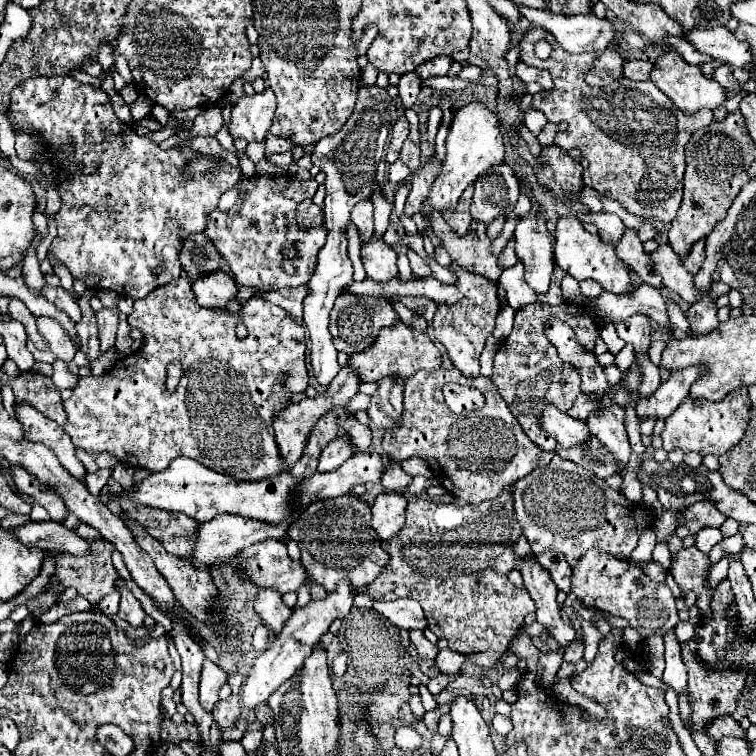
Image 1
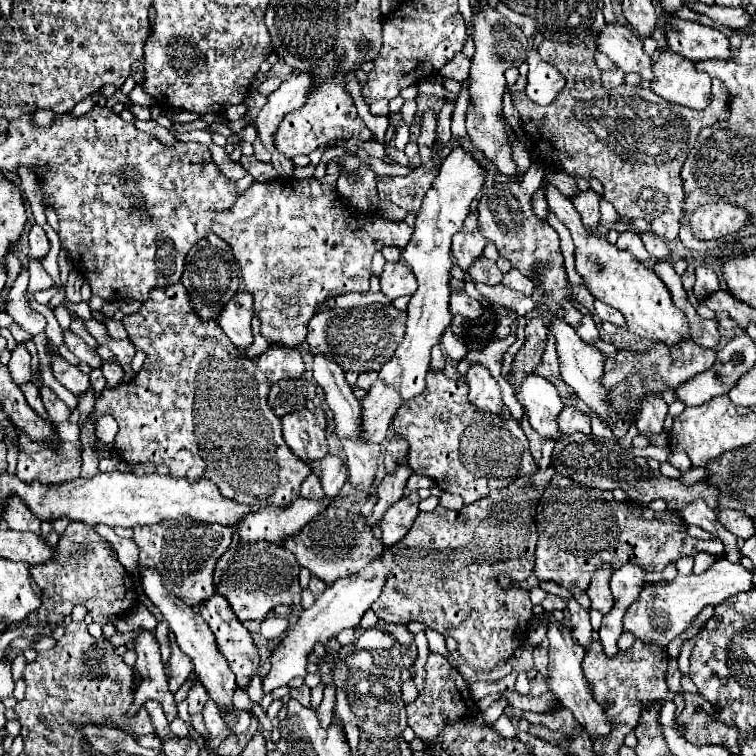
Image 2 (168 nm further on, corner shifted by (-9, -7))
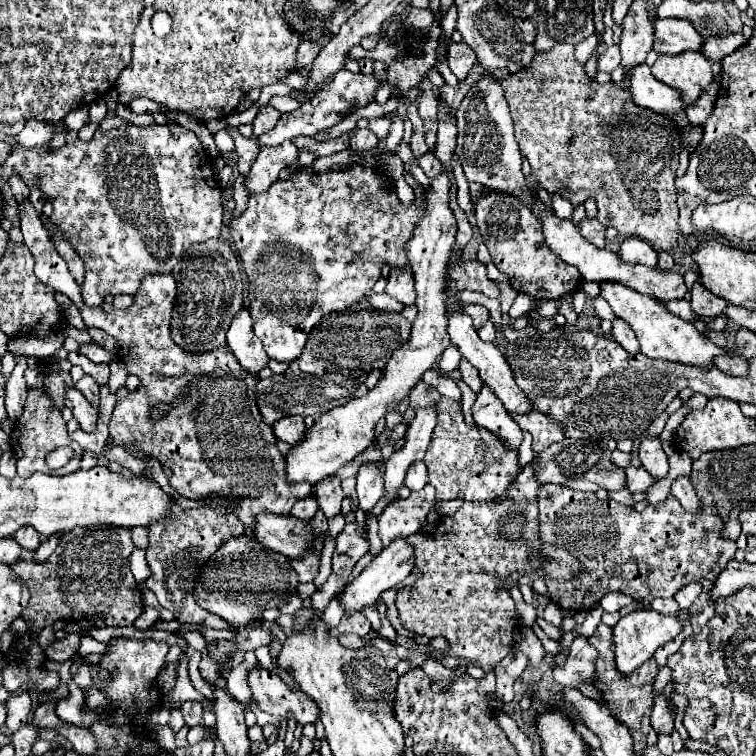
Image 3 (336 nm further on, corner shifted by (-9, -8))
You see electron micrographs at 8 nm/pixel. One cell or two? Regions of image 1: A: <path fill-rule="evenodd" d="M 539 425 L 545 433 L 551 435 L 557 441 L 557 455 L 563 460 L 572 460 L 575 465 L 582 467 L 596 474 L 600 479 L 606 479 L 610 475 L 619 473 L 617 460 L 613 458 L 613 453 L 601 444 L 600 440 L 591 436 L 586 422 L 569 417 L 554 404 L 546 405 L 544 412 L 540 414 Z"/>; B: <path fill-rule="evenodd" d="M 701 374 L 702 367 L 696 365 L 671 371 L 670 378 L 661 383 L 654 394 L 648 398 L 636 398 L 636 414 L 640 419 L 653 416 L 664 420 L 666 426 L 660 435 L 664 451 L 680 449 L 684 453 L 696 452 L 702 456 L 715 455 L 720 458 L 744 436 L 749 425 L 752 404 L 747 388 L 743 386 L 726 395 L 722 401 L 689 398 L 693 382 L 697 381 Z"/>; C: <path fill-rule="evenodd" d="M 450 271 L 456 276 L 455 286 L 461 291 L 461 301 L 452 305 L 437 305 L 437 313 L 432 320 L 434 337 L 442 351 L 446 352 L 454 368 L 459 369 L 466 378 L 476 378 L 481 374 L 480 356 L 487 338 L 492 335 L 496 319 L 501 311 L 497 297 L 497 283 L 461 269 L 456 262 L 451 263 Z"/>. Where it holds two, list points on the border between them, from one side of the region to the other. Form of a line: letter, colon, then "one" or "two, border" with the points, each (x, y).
A: two, border (591, 436), (585, 443), (578, 446), (569, 448), (557, 446)
B: two, border (688, 398), (675, 409), (664, 419)
C: one

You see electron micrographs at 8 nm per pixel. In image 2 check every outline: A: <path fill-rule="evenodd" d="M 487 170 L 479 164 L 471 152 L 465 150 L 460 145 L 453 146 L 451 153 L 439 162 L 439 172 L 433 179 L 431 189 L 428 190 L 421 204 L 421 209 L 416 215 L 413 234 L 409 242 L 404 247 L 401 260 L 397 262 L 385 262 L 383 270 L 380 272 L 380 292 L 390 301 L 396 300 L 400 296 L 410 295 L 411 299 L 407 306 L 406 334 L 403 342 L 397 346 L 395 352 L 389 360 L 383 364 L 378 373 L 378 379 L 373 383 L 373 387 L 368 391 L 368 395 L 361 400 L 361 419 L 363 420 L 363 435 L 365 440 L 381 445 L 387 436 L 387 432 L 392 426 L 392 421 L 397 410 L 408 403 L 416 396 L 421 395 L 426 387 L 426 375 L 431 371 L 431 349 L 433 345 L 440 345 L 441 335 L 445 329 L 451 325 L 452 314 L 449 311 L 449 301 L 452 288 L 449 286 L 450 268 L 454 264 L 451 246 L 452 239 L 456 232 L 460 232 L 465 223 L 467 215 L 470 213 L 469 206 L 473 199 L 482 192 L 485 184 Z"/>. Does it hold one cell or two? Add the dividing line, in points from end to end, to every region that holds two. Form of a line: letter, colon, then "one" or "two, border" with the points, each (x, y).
A: two, border (401, 260), (408, 265), (417, 282), (416, 289), (410, 295)

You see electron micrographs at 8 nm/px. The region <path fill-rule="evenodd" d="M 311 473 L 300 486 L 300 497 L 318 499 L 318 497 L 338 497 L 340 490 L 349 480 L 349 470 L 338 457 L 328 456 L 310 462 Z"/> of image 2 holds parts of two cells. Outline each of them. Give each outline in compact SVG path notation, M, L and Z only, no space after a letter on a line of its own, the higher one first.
M328 456L310 462L309 466L312 472L320 477L325 495L338 497L340 490L349 480L349 470L346 464L338 457Z
M309 473L300 486L300 497L318 499L324 497L325 491L321 485L321 479L317 473Z

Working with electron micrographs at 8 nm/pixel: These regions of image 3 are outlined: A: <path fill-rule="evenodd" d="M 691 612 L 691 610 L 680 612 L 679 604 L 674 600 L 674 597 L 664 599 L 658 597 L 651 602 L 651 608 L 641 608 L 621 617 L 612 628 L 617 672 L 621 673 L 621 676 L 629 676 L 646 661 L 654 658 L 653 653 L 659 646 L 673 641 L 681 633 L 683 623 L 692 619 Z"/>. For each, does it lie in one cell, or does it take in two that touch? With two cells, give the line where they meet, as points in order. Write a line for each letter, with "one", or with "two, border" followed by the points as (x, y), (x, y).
A: two, border (650, 608), (662, 614), (675, 615), (679, 612)

